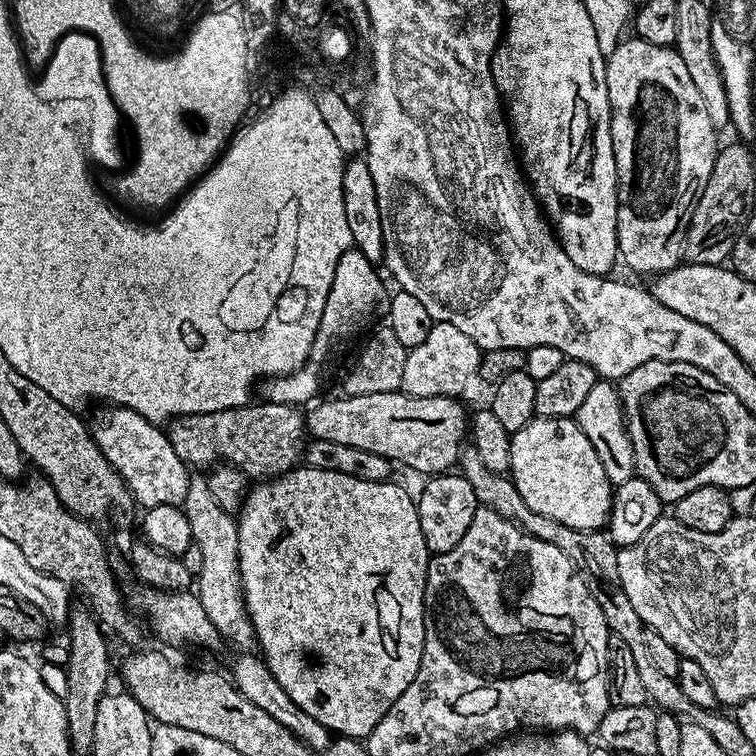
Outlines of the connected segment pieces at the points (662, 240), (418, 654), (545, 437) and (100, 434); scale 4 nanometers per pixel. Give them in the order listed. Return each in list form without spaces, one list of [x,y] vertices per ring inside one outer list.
[[[639,38],[621,39],[617,48],[608,55],[604,69],[606,70],[606,86],[610,98],[610,138],[614,146],[614,162],[616,163],[616,247],[621,261],[624,260],[636,272],[645,272],[648,278],[655,278],[661,272],[668,272],[671,268],[678,268],[684,255],[684,239],[686,238],[688,224],[691,222],[692,208],[696,199],[706,186],[707,179],[714,167],[715,156],[718,151],[716,136],[717,128],[706,115],[706,105],[702,102],[690,74],[683,64],[682,58],[672,46],[654,46],[650,42]]]
[[[297,466],[282,476],[269,479],[267,482],[257,483],[260,485],[254,490],[252,488],[245,495],[243,507],[238,512],[236,529],[238,530],[238,554],[240,555],[240,586],[244,589],[244,604],[248,608],[248,617],[252,619],[252,625],[256,628],[256,642],[259,651],[262,653],[262,659],[268,665],[270,674],[274,674],[278,686],[282,686],[282,690],[286,690],[286,694],[290,694],[290,698],[294,698],[294,702],[298,702],[298,706],[302,706],[302,710],[306,710],[306,714],[310,714],[310,718],[314,718],[322,726],[326,726],[329,733],[337,736],[368,737],[374,730],[374,726],[378,726],[378,722],[382,722],[386,710],[390,710],[390,706],[394,706],[394,702],[402,694],[402,690],[406,690],[406,686],[410,686],[410,682],[414,682],[414,674],[418,674],[418,666],[422,662],[422,650],[424,649],[424,583],[428,573],[430,553],[426,546],[426,538],[422,538],[422,522],[418,518],[413,493],[411,496],[402,485],[392,483],[391,479],[363,480],[362,478],[352,477],[350,474],[336,473],[334,470]]]
[[[536,416],[526,426],[522,426],[522,430],[511,433],[511,437],[510,475],[518,486],[518,494],[522,494],[530,510],[538,510],[538,514],[546,514],[546,518],[574,526],[574,530],[595,532],[607,525],[614,488],[606,478],[606,470],[602,470],[602,462],[598,462],[598,454],[594,454],[594,446],[590,446],[590,438],[582,434],[575,419]]]
[[[108,406],[105,409],[97,414],[96,421],[91,421],[92,437],[106,460],[128,483],[133,497],[139,503],[141,500],[145,509],[167,504],[183,505],[188,493],[190,468],[182,458],[178,458],[174,446],[170,446],[167,431],[129,408]]]

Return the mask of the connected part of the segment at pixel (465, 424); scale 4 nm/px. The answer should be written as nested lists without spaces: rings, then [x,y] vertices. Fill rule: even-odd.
[[[401,390],[357,396],[337,394],[333,400],[323,400],[313,403],[306,412],[306,428],[311,439],[325,439],[329,442],[338,442],[339,445],[368,450],[397,465],[405,464],[416,472],[428,472],[424,474],[444,474],[455,469],[460,458],[460,449],[465,447],[466,437],[470,432],[469,413],[464,413],[463,406],[459,404],[461,401],[451,396],[418,398]]]

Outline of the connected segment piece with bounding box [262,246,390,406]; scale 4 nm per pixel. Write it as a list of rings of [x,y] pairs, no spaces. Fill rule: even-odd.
[[[355,246],[349,248],[346,254],[342,254],[342,258],[338,260],[338,270],[334,270],[334,282],[330,286],[330,294],[326,294],[322,322],[312,343],[311,362],[288,376],[273,376],[265,379],[262,388],[264,387],[263,399],[267,403],[304,406],[321,395],[319,394],[320,368],[316,364],[322,363],[327,358],[328,351],[335,344],[358,335],[379,312],[380,315],[387,313],[390,288],[384,285],[385,277],[383,275],[380,277],[376,271],[378,271],[377,265],[372,264],[370,258],[366,258],[366,254],[362,254]]]

